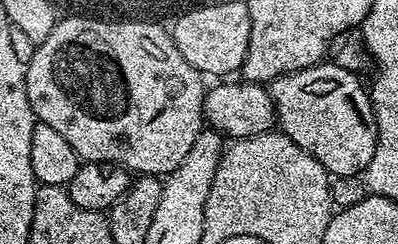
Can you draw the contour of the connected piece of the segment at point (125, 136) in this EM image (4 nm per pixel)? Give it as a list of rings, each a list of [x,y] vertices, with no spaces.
[[[147,18],[140,24],[122,25],[94,24],[84,20],[63,24],[59,19],[58,25],[52,30],[52,34],[44,43],[35,47],[34,56],[26,65],[28,102],[32,106],[35,117],[41,123],[52,126],[52,130],[57,130],[63,138],[68,138],[72,150],[76,150],[79,158],[83,161],[99,160],[110,164],[120,164],[131,173],[159,178],[169,176],[172,170],[176,170],[176,166],[180,166],[180,162],[184,162],[188,150],[192,150],[192,142],[196,142],[196,138],[202,133],[204,127],[202,107],[208,91],[208,84],[205,82],[207,83],[203,73],[197,72],[192,66],[192,62],[188,62],[188,58],[184,58],[184,54],[180,54],[173,35],[165,27],[152,26]]]

